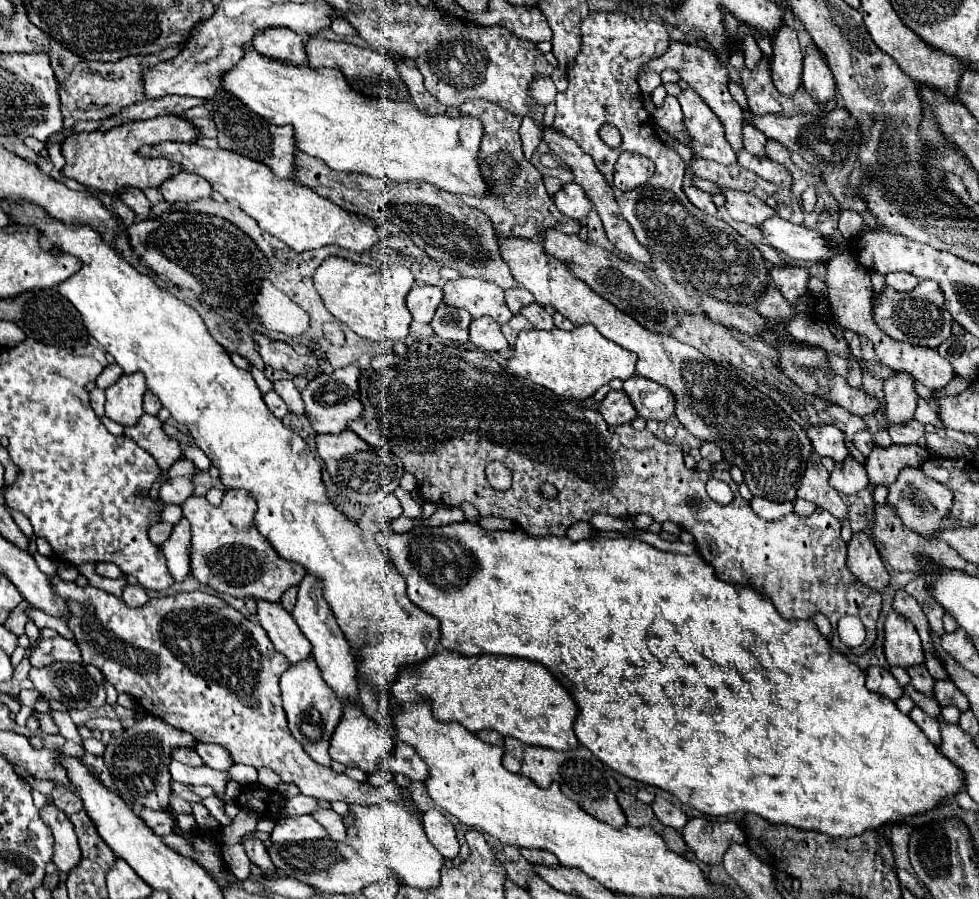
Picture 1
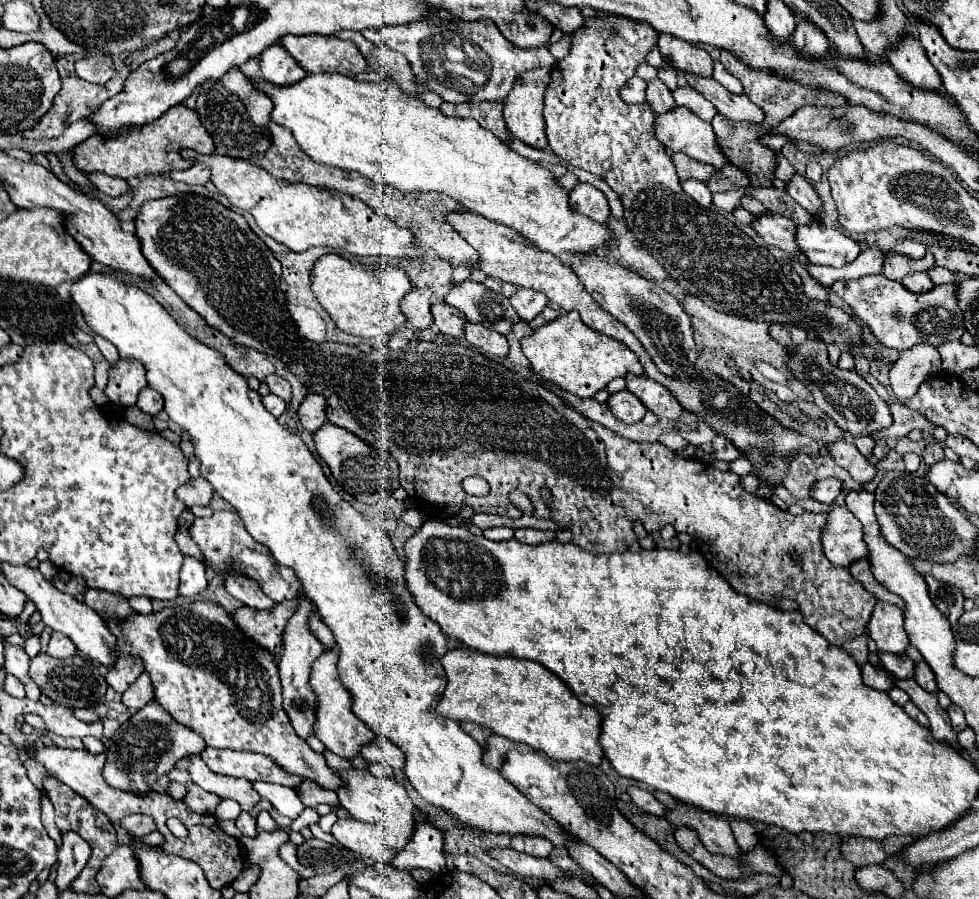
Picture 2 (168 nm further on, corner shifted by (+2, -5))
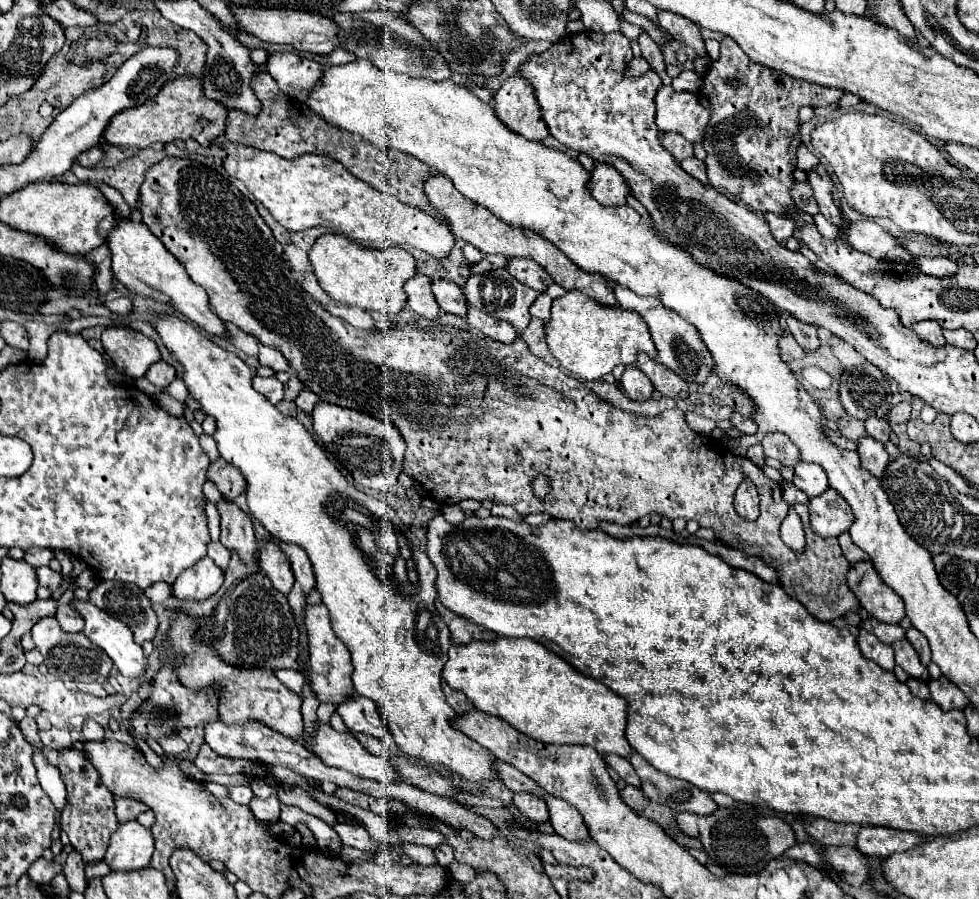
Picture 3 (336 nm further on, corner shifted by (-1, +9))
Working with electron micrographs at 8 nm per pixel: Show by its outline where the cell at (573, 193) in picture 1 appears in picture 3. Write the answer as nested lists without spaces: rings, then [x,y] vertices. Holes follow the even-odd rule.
[[[595,163],[589,179],[589,193],[601,205],[623,205],[629,187],[621,173],[607,163]]]

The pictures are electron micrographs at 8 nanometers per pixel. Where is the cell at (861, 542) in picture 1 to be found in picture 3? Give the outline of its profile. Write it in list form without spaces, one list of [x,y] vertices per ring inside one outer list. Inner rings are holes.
[[[831,487],[827,493],[809,499],[809,513],[811,529],[819,537],[839,537],[839,533],[849,531],[855,521],[847,501]]]

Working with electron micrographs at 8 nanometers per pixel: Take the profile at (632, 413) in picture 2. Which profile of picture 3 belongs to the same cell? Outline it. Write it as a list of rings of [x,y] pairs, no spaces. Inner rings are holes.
[[[627,367],[619,383],[621,383],[621,391],[633,401],[645,401],[651,397],[653,385],[647,379],[647,375],[637,367]]]

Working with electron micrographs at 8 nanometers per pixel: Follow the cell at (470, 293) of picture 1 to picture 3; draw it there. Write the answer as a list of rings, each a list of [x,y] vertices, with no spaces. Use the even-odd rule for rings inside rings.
[[[505,269],[479,273],[479,275],[471,273],[465,287],[463,287],[463,293],[467,297],[469,307],[477,307],[477,309],[481,309],[485,313],[491,313],[497,319],[503,319],[503,321],[511,323],[517,329],[517,333],[521,333],[527,327],[527,323],[531,319],[529,307],[533,305],[533,301],[539,295],[533,289],[527,289],[525,285],[519,285],[519,281],[515,281],[515,277],[511,277]]]

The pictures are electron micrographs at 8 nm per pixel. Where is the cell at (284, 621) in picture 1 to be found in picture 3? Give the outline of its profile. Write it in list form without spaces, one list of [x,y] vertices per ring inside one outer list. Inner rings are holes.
[[[221,499],[217,503],[217,509],[221,513],[221,537],[219,543],[225,545],[229,551],[237,553],[243,565],[255,563],[255,533],[251,519],[233,503]]]

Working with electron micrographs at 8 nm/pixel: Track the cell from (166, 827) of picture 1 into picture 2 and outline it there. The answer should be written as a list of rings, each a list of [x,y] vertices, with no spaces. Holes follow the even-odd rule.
[[[128,815],[128,817],[120,819],[120,827],[124,827],[136,839],[142,839],[144,835],[148,835],[156,829],[154,819],[148,815]]]

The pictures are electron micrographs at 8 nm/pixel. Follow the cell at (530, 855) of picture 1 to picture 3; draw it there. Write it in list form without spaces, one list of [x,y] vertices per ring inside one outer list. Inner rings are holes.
[[[515,793],[513,795],[513,803],[515,807],[521,811],[521,815],[533,823],[533,825],[541,825],[541,823],[547,823],[549,821],[549,815],[547,815],[547,805],[543,805],[543,801],[539,801],[537,797],[531,797],[529,795],[523,795],[523,793]]]

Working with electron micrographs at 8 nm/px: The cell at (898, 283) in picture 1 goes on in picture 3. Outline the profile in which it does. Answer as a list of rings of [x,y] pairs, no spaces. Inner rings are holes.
[[[917,257],[913,263],[921,273],[927,273],[931,277],[949,277],[957,269],[957,265],[947,257]]]

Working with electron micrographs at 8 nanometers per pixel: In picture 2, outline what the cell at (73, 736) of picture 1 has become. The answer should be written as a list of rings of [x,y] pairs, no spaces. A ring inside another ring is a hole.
[[[6,643],[6,671],[12,673],[14,677],[18,677],[26,689],[26,697],[30,699],[38,699],[40,697],[40,689],[36,687],[36,683],[32,683],[30,675],[28,675],[28,665],[30,665],[30,657],[26,655],[26,651],[22,647],[14,647],[14,645],[8,645]]]

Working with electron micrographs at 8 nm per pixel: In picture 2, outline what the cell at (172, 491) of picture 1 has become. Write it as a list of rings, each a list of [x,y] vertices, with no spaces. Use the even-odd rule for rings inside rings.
[[[202,477],[194,479],[194,481],[188,481],[186,485],[182,485],[176,495],[188,505],[188,507],[194,507],[194,505],[204,505],[208,507],[210,501],[212,501],[212,485],[208,481],[204,481]]]

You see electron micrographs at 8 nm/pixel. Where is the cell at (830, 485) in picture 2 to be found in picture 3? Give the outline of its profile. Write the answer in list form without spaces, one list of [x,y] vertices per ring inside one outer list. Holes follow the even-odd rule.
[[[799,463],[795,467],[793,485],[805,491],[809,497],[817,497],[829,489],[827,473],[821,469],[821,465],[815,463]]]

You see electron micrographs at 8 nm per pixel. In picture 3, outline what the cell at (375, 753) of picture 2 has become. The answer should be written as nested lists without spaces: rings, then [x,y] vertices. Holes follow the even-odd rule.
[[[353,695],[347,703],[337,707],[337,713],[353,733],[365,733],[377,739],[385,739],[391,735],[389,727],[383,723],[381,713],[377,711],[377,705],[371,699]]]

